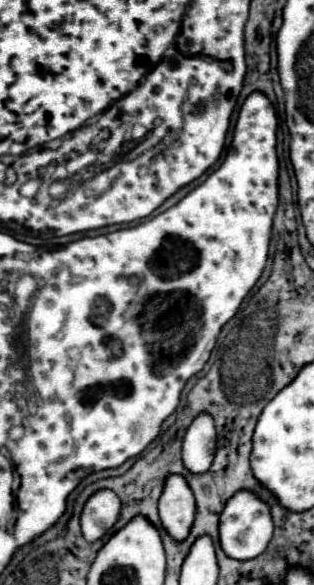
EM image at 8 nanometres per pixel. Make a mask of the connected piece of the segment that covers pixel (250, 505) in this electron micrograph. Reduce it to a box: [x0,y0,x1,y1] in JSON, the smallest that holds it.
[220,492,274,560]

